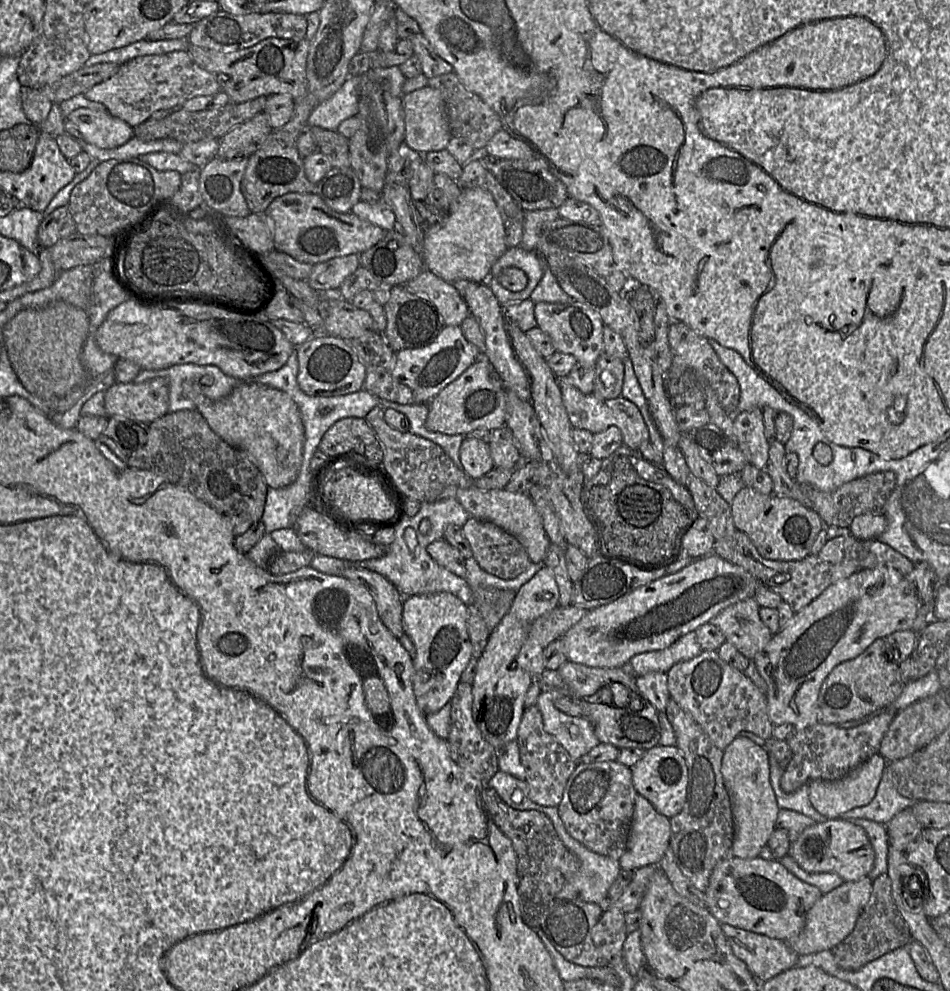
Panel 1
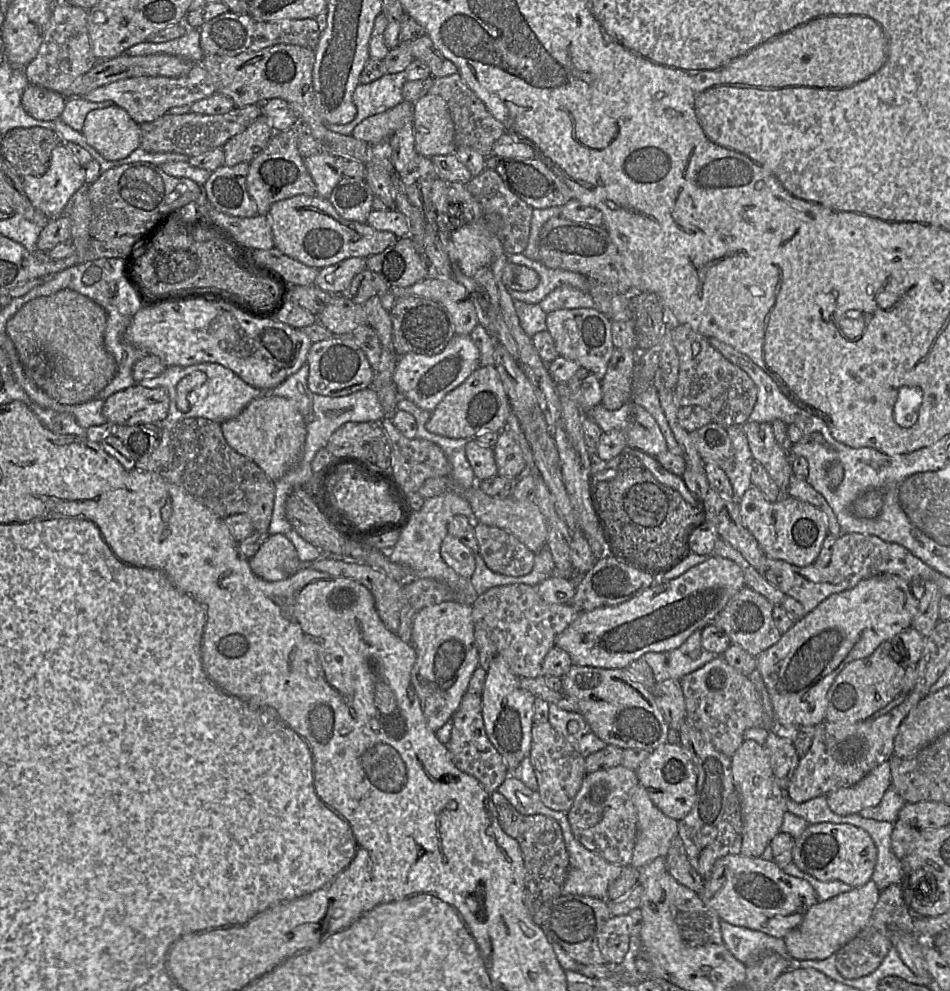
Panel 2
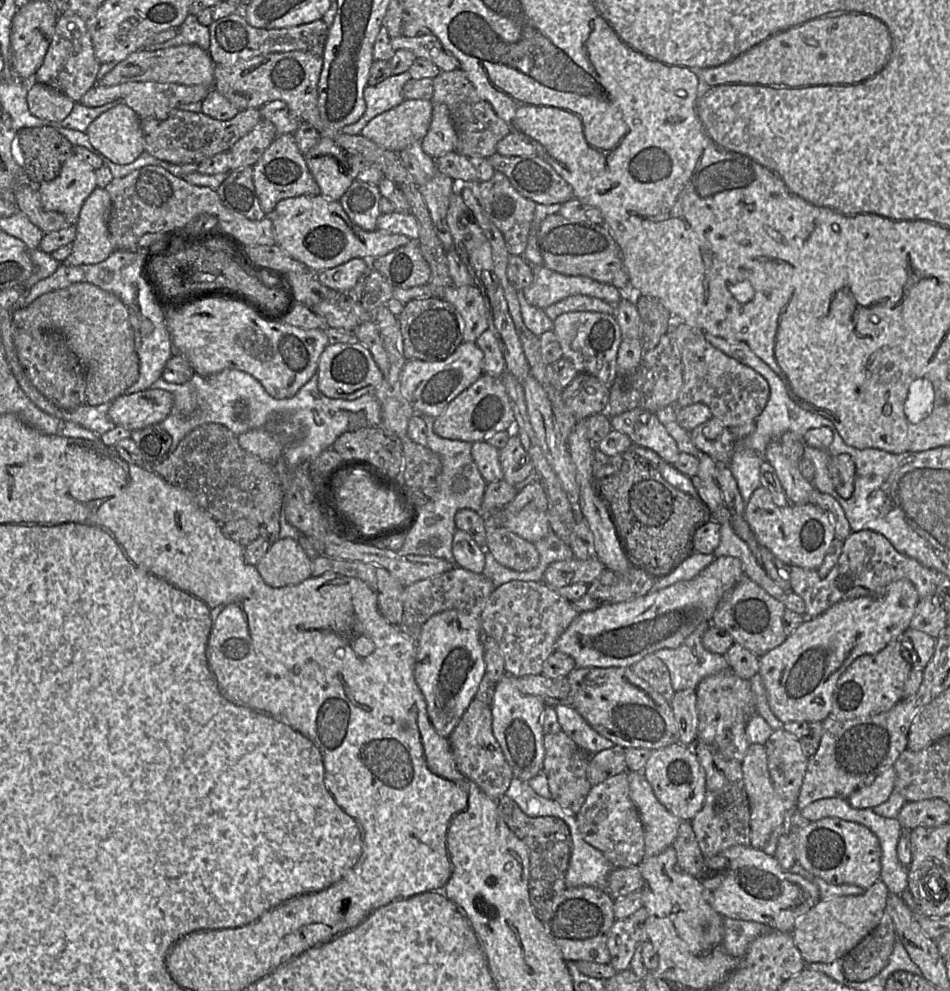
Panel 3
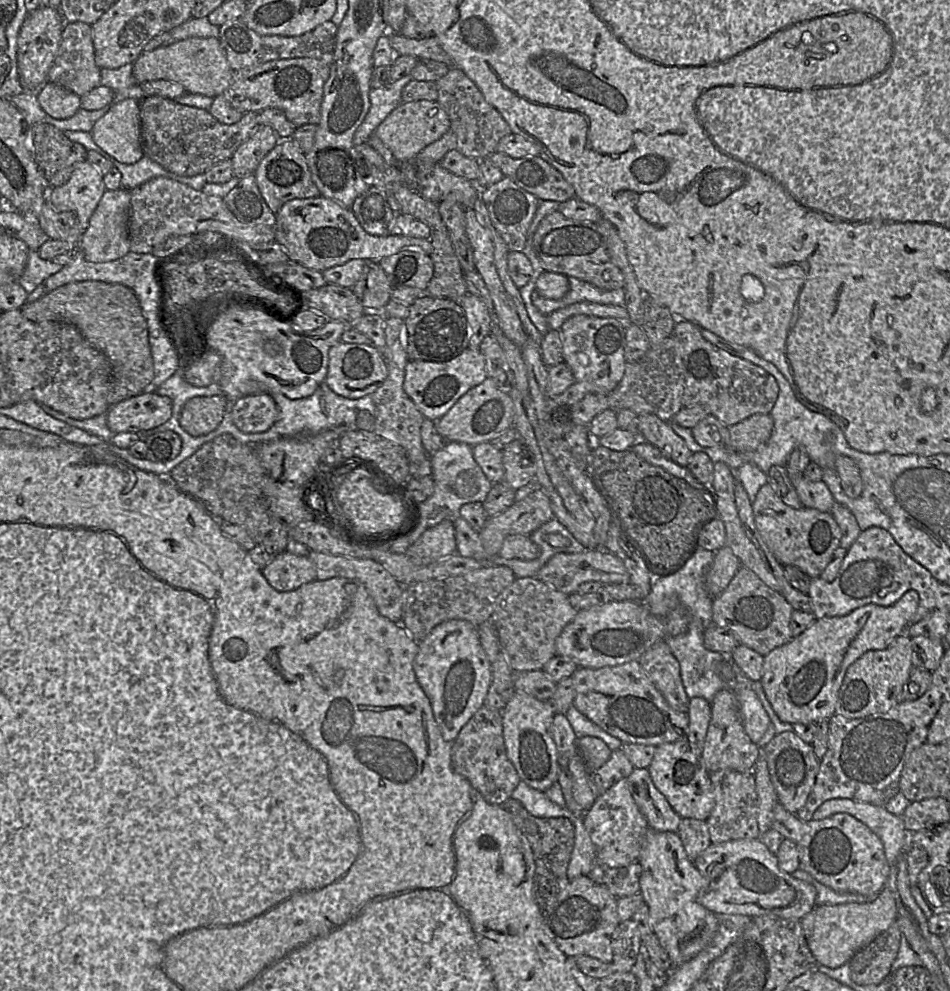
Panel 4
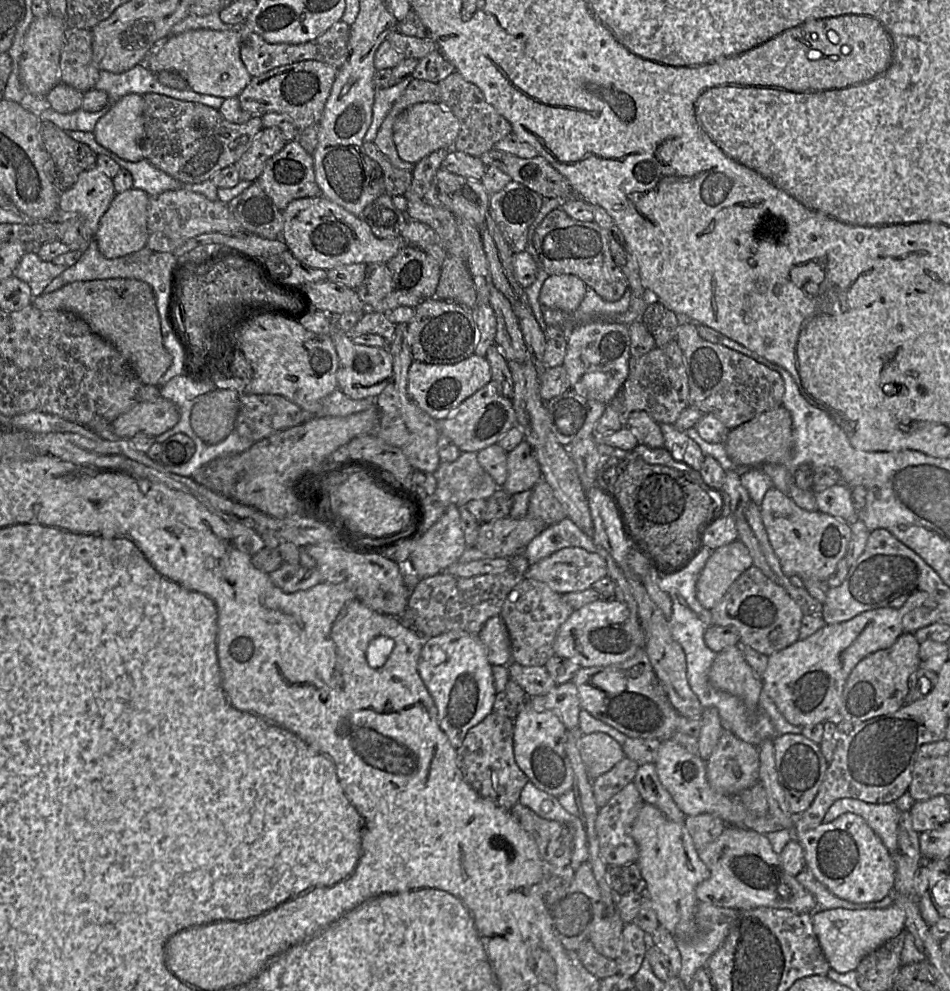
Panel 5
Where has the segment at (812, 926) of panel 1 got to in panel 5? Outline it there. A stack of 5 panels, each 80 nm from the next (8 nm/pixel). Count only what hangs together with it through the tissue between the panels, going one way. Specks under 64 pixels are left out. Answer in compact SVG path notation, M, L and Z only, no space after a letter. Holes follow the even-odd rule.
M897 903L886 908L835 908L811 914L813 931L832 970L839 973L855 971L868 954L905 931L905 910Z

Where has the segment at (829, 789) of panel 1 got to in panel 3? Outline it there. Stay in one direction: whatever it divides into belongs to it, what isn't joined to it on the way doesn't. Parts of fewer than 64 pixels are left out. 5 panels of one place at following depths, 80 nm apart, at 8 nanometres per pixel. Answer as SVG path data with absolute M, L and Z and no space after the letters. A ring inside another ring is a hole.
M893 768L885 770L869 786L853 794L847 801L857 809L874 808L884 803L895 789L895 771Z

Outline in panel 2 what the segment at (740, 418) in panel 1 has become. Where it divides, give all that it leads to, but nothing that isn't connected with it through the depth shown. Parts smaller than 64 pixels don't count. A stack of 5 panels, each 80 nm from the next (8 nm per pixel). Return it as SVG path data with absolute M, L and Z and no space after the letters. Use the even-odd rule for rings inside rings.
M747 421L742 425L742 429L747 437L754 460L767 470L784 493L794 474L790 453L777 443L771 424Z

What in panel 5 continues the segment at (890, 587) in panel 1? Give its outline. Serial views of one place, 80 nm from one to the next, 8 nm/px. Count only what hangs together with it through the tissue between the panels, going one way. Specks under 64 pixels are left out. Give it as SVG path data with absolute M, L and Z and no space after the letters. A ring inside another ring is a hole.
M918 592L900 608L878 608L845 622L826 624L806 639L772 654L761 676L763 690L792 725L805 727L839 718L844 685L853 668L869 654L891 647L904 633L903 617L926 598L926 593Z

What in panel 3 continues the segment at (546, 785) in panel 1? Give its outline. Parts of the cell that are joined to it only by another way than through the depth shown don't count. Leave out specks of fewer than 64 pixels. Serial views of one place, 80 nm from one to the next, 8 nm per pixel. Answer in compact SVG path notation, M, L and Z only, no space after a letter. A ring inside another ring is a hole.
M565 733L544 734L545 758L542 773L547 777L551 799L564 810L577 814L591 789L587 778L589 757Z

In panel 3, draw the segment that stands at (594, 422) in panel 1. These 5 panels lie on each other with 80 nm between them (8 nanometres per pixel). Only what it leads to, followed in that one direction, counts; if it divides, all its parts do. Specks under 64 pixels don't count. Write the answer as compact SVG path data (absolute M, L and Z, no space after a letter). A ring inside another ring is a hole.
M640 408L627 410L611 417L611 426L628 435L633 445L653 450L669 464L673 465L679 457L676 441L653 412Z

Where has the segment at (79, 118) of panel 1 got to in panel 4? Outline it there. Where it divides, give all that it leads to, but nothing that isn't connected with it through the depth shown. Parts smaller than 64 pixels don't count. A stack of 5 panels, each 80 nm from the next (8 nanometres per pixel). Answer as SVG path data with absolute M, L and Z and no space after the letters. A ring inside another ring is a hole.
M140 100L113 103L90 132L95 144L118 162L134 164L144 153L140 133Z

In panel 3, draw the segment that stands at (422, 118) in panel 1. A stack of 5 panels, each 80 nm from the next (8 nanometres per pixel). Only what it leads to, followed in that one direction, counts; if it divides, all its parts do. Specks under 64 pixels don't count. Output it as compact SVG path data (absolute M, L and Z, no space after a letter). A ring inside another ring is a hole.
M433 103L430 126L421 141L421 147L433 159L456 151L457 134L445 104Z

